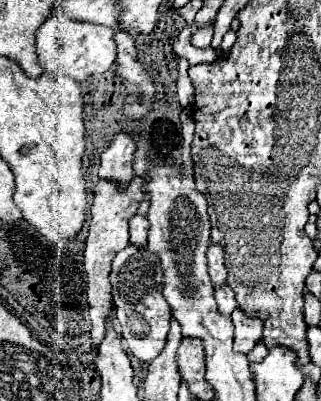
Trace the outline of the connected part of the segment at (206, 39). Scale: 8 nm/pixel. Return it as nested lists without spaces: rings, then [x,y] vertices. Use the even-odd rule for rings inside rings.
[[[201,29],[193,34],[191,43],[197,48],[207,48],[210,46],[212,38],[213,29]]]

